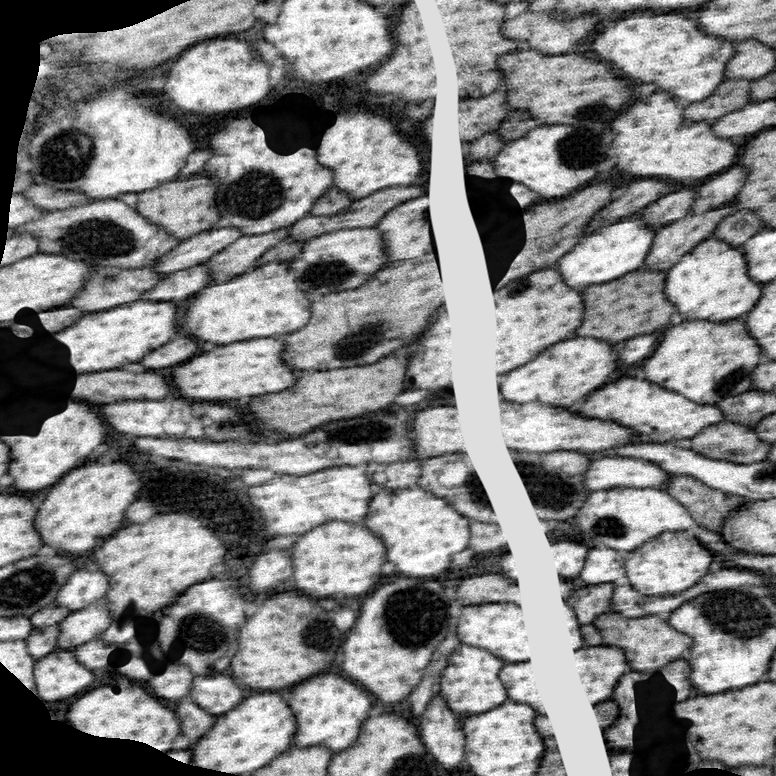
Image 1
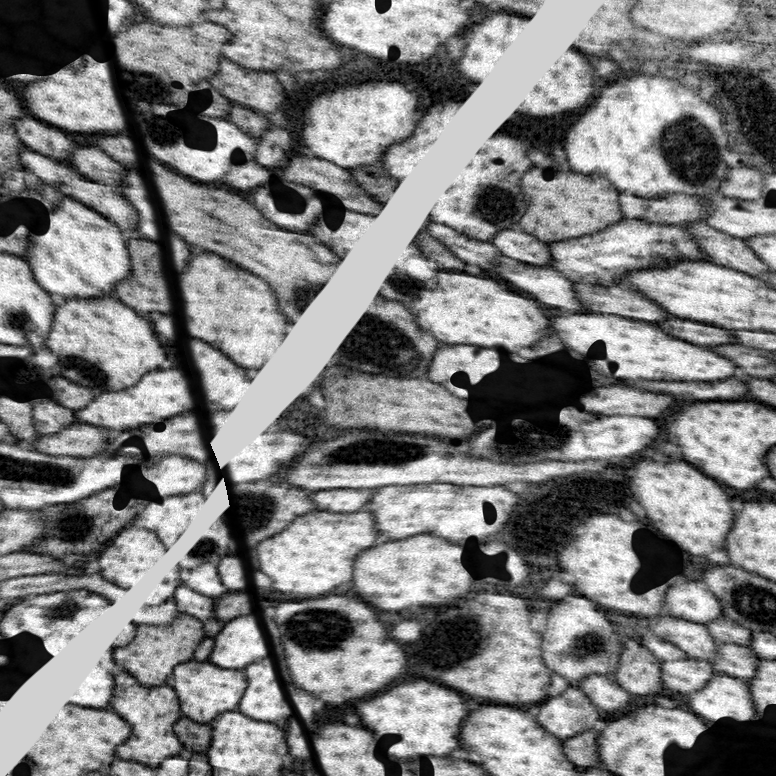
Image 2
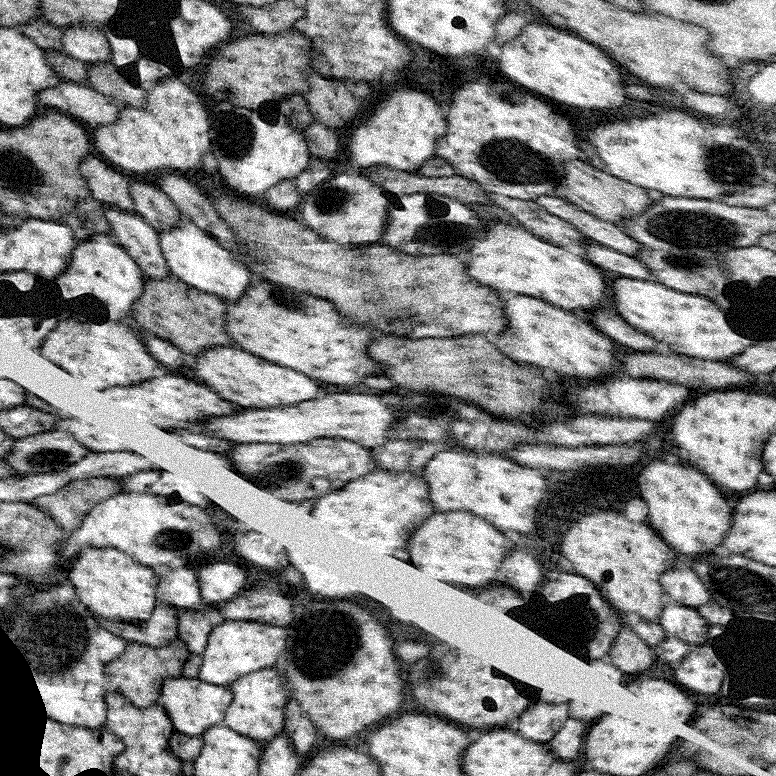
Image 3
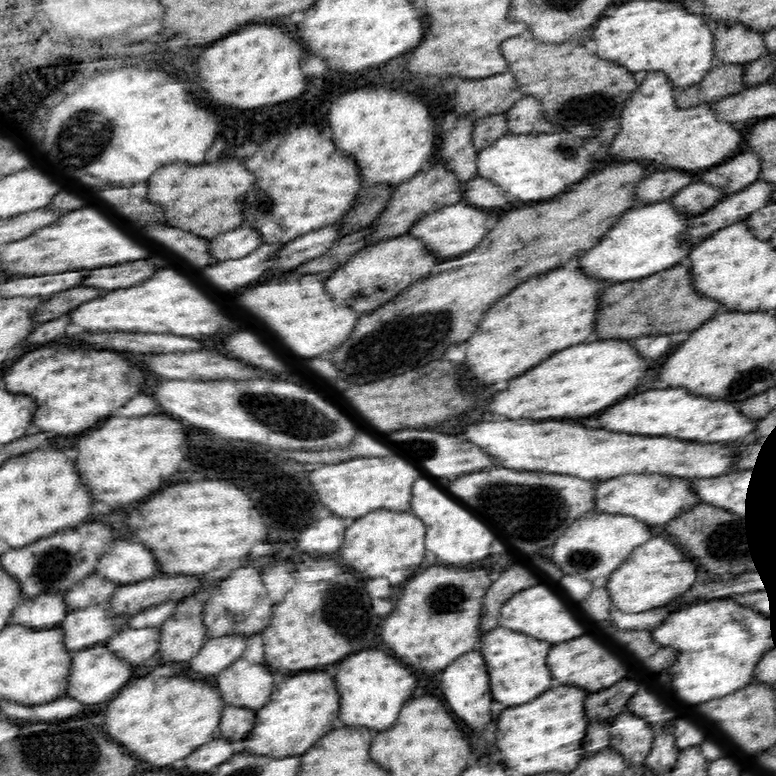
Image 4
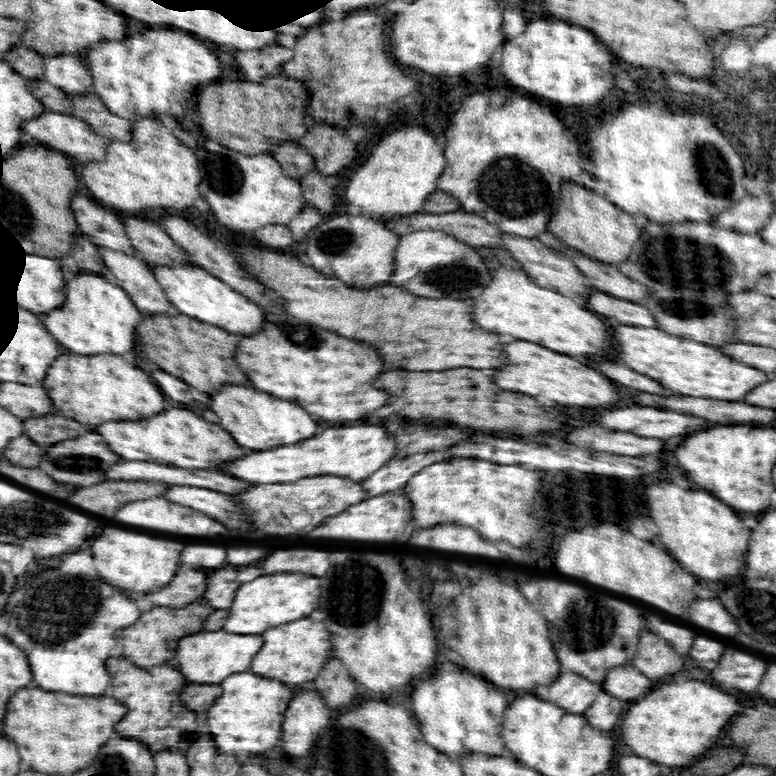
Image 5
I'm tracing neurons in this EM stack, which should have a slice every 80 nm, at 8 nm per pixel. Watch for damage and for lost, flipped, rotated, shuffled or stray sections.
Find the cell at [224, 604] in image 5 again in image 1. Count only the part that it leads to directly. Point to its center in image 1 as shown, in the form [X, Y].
[589, 603]

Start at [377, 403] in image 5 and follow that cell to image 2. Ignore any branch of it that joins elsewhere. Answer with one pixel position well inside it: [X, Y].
[214, 300]

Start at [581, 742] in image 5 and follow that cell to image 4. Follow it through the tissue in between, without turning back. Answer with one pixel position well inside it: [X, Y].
[302, 709]

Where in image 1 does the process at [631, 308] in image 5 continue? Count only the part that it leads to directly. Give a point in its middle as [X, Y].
[178, 287]

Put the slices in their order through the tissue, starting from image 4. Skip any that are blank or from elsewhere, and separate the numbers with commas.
4, 2, 1, 3, 5

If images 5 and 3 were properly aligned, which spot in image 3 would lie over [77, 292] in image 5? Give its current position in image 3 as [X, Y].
[91, 262]

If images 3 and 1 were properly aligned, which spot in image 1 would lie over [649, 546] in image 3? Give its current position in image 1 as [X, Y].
[115, 551]

